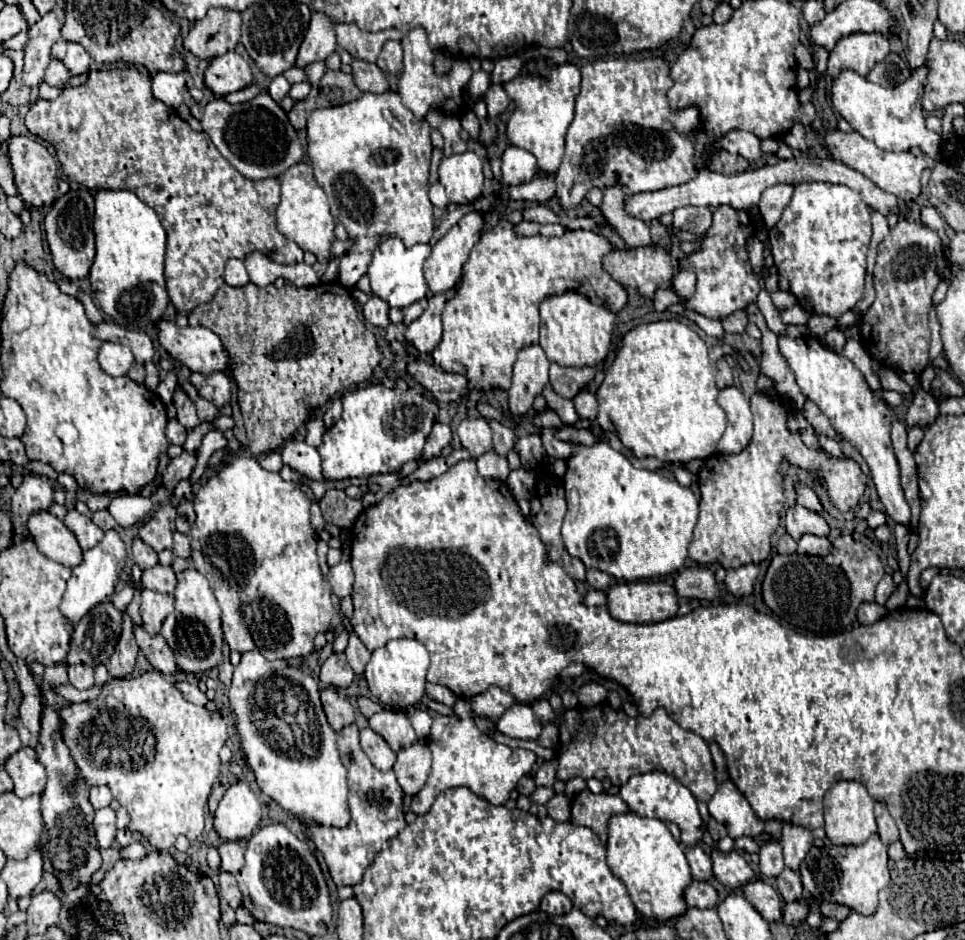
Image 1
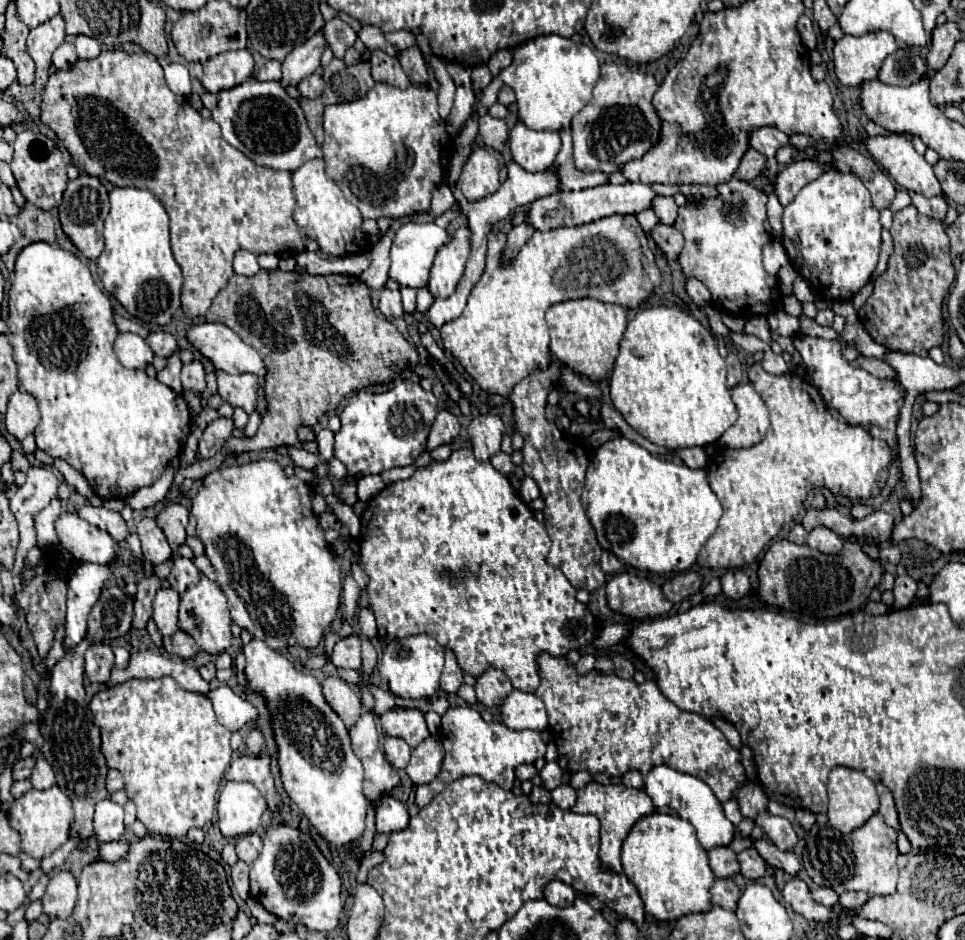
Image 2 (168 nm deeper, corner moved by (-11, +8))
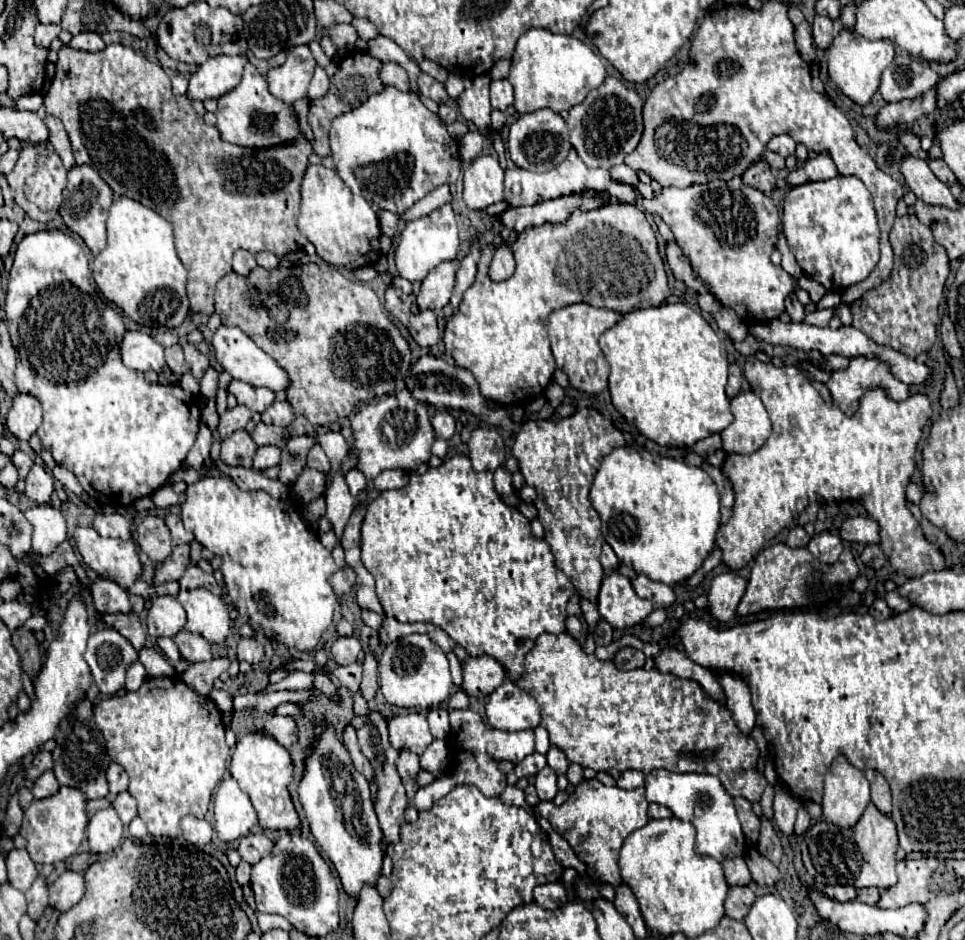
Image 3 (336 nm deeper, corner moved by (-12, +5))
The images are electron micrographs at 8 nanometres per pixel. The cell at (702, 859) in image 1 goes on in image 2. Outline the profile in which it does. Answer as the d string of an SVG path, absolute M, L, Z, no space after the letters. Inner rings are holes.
M717 846L707 852L709 866L717 878L729 878L735 872L739 872L739 864L735 860L735 852L727 846Z

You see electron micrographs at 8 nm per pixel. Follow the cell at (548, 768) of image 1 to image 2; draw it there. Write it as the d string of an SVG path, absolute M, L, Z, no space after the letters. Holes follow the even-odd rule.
M547 762L545 768L539 772L539 776L543 778L543 786L547 790L553 790L561 784L561 778L563 778L563 770L559 768L557 762Z

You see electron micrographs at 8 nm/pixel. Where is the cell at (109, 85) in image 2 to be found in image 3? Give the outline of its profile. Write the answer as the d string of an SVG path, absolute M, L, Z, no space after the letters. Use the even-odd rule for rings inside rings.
M120 43L106 45L102 51L76 51L68 45L62 45L58 51L58 61L56 61L56 75L52 81L50 91L46 93L46 111L48 115L54 115L62 119L70 141L72 141L72 151L76 157L76 163L88 163L110 187L116 195L130 197L134 201L140 201L144 207L154 209L160 217L164 217L172 227L174 227L174 239L176 239L176 251L184 267L188 269L188 299L190 299L190 309L192 313L204 313L212 315L214 313L214 287L218 279L222 279L228 271L232 271L232 255L236 249L246 249L250 253L258 251L272 251L274 255L282 257L288 251L298 249L298 227L296 227L296 217L300 209L300 183L308 167L308 157L312 153L312 143L300 133L292 143L282 143L276 147L268 149L250 149L250 147L240 147L224 141L218 133L216 127L208 127L204 119L192 109L192 101L188 97L178 97L170 89L170 77L164 73L164 69L158 63L150 63L144 55L134 53L130 47L124 47Z

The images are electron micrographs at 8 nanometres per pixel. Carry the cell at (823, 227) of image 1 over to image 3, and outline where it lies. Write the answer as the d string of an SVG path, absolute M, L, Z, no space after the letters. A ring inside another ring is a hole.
M838 175L828 181L810 181L792 187L784 199L782 233L802 271L812 279L818 277L818 283L832 293L864 281L880 259L880 229L872 195L868 195L868 189L856 177Z

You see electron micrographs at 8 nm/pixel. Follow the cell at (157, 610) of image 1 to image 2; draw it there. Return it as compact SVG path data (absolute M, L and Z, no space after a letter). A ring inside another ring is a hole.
M159 588L153 600L153 620L163 636L177 632L177 608L179 594L173 588Z

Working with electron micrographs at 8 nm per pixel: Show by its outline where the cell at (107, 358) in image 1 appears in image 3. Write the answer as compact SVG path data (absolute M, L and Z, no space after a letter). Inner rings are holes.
M128 331L124 335L120 353L122 353L124 365L128 365L136 371L154 369L156 373L160 373L162 367L166 365L164 347L160 343L156 343L152 335L146 335L142 331Z

